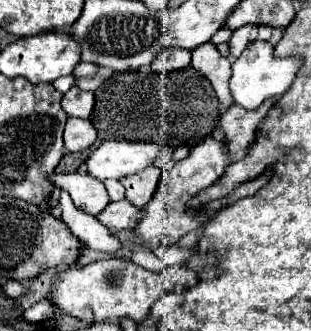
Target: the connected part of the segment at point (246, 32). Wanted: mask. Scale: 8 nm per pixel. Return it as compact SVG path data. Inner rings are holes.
M256 24L242 26L242 28L234 30L234 32L232 32L232 38L228 40L228 44L230 44L230 56L232 56L232 58L238 58L238 56L242 54L242 50L244 50L250 42L270 40L270 36L272 36L272 28L256 26Z

